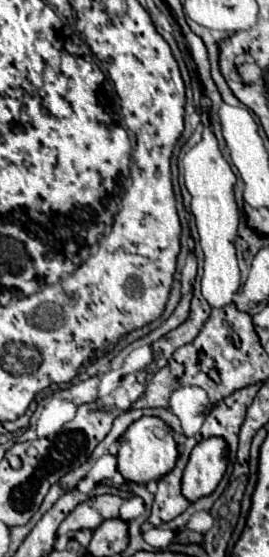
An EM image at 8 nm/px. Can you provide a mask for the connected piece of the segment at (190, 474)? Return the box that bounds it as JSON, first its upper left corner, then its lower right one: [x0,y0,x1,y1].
[183,439,227,501]

